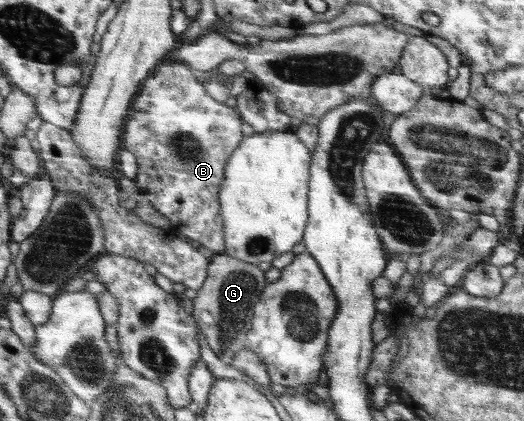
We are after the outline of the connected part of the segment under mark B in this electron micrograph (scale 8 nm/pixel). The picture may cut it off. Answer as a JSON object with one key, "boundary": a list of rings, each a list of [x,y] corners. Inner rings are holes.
{"boundary":[[[165,62],[145,80],[127,116],[122,144],[133,153],[139,168],[134,181],[138,194],[143,194],[156,210],[166,216],[172,230],[178,229],[196,246],[203,245],[214,254],[224,252],[226,242],[221,216],[220,189],[224,182],[225,164],[244,140],[241,136],[241,118],[235,108],[210,98],[204,86],[185,64]]]}

